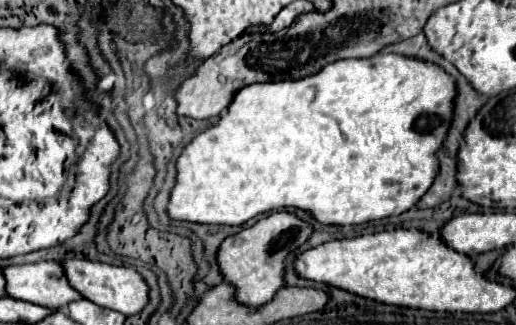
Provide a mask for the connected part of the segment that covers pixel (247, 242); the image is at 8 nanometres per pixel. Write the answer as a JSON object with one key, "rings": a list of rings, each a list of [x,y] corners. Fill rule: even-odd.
{"rings":[[[281,211],[269,217],[263,217],[253,227],[239,231],[237,235],[227,237],[221,243],[217,253],[219,269],[229,283],[235,285],[237,297],[241,303],[259,307],[269,303],[277,291],[285,285],[285,259],[293,247],[303,245],[313,235],[313,225],[299,219],[295,213]]]}

